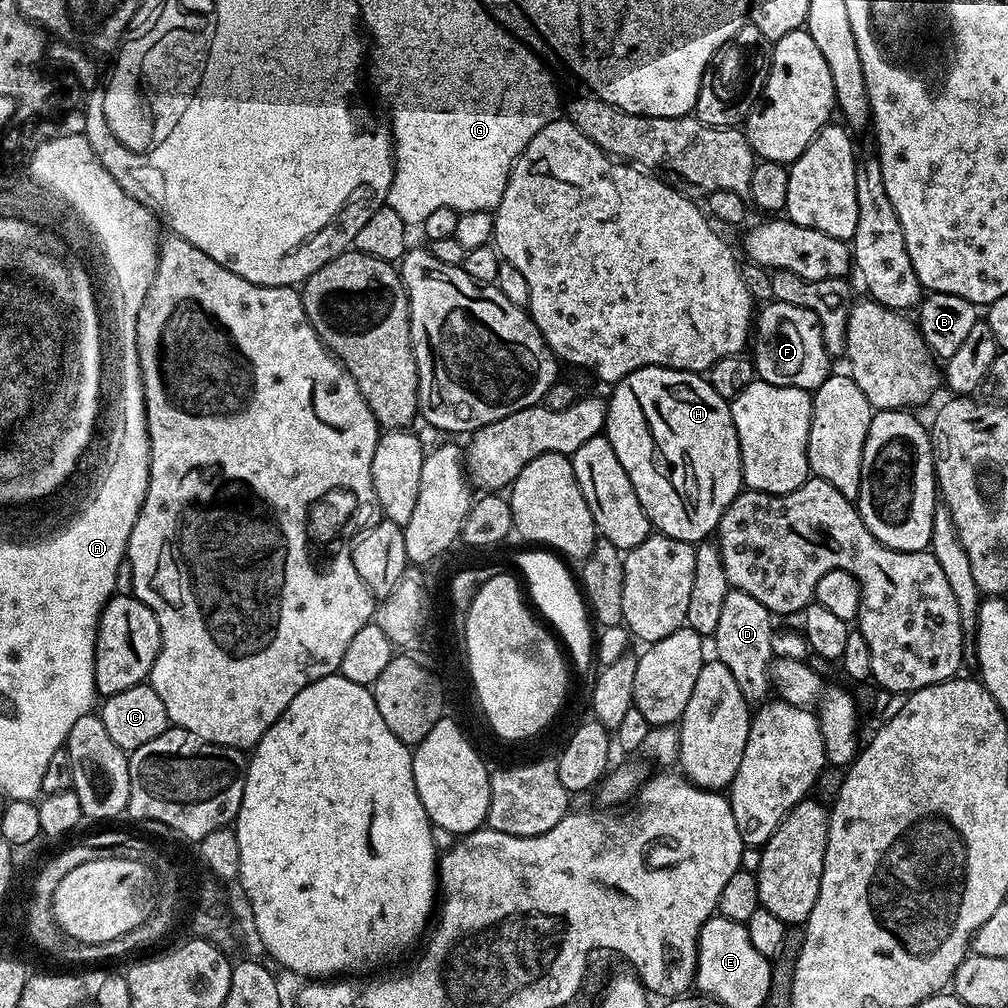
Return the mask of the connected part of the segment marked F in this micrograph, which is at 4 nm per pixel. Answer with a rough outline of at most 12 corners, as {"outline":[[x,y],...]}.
{"outline":[[773,299],[754,320],[757,377],[815,390],[830,374],[814,310]]}

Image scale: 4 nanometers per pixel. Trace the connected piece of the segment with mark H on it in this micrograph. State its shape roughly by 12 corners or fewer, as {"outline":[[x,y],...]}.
{"outline":[[635,368],[606,435],[653,529],[707,541],[742,491],[729,401]]}

